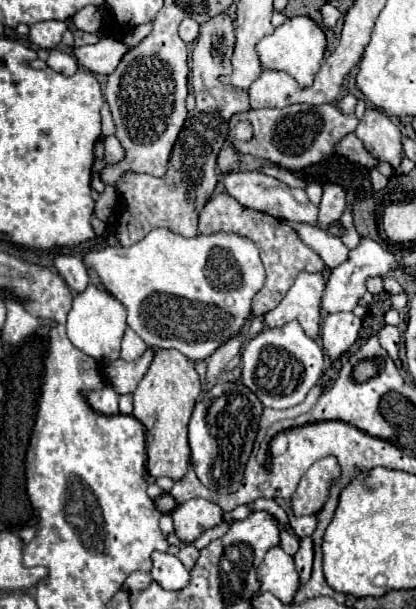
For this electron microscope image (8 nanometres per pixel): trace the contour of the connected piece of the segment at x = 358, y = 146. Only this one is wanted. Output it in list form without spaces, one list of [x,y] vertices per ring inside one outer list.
[[[347,134],[339,144],[337,144],[337,154],[347,156],[349,160],[363,164],[367,168],[375,168],[379,164],[379,160],[375,160],[375,156],[371,156],[371,152],[367,152],[365,144],[355,136],[355,134]]]

